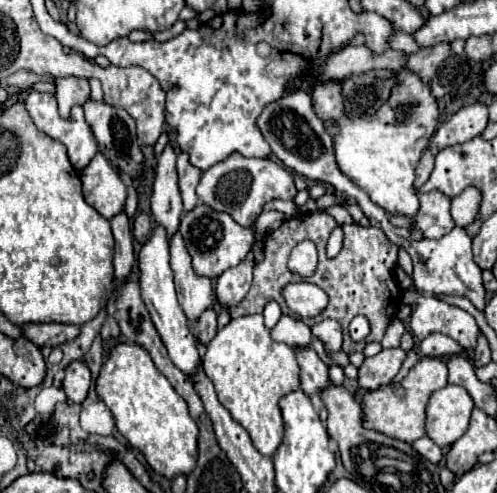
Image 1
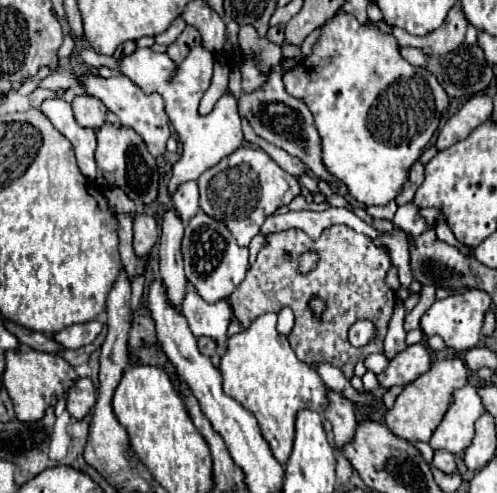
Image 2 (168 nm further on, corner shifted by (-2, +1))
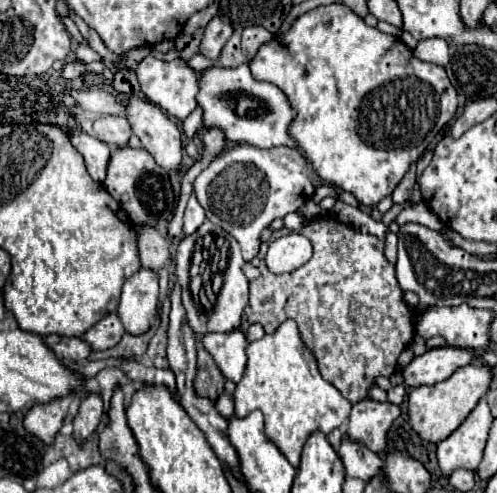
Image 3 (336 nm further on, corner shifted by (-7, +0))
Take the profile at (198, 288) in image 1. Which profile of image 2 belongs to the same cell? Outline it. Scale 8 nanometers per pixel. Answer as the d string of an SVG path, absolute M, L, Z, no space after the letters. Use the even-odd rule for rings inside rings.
M188 284L182 312L196 338L208 336L222 350L226 350L226 340L228 340L226 332L228 332L228 324L232 318L232 308L226 300L220 300L218 304L206 304Z

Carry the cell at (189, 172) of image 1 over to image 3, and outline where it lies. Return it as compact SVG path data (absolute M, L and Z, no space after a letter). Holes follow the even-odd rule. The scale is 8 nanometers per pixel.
M193 195L193 197L189 199L189 203L187 203L183 221L185 221L185 223L183 223L183 233L185 233L185 235L191 235L193 231L197 231L197 229L201 227L201 223L205 221L205 211L203 211L203 207L199 205L199 201L197 201L195 195Z

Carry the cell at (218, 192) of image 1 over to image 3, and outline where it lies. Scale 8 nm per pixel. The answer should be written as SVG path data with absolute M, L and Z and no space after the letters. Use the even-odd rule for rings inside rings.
M235 145L231 151L213 159L193 185L207 219L239 241L245 261L251 261L259 253L261 231L275 217L297 211L315 193L315 187L309 181L309 163L299 149L291 147L255 149L251 145ZM247 167L251 169L247 171Z

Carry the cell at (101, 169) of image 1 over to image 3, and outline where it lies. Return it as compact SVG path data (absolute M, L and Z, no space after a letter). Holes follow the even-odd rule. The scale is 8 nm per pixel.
M141 267L125 281L117 315L129 333L143 333L149 329L155 319L157 295L157 273L151 269Z

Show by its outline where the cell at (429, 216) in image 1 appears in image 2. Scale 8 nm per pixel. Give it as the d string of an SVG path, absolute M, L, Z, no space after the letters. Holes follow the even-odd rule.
M414 202L398 208L398 212L394 216L394 226L402 228L410 236L418 236L418 232L424 232L428 228L426 222L422 220L422 216L418 214L418 208L416 208ZM412 222L414 222L414 226L412 226Z

